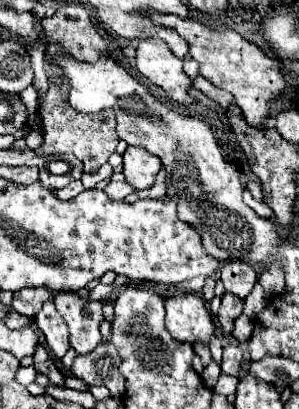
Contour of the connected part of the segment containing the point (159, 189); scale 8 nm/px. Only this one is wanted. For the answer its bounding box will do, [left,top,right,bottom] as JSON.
[135,168,166,199]

